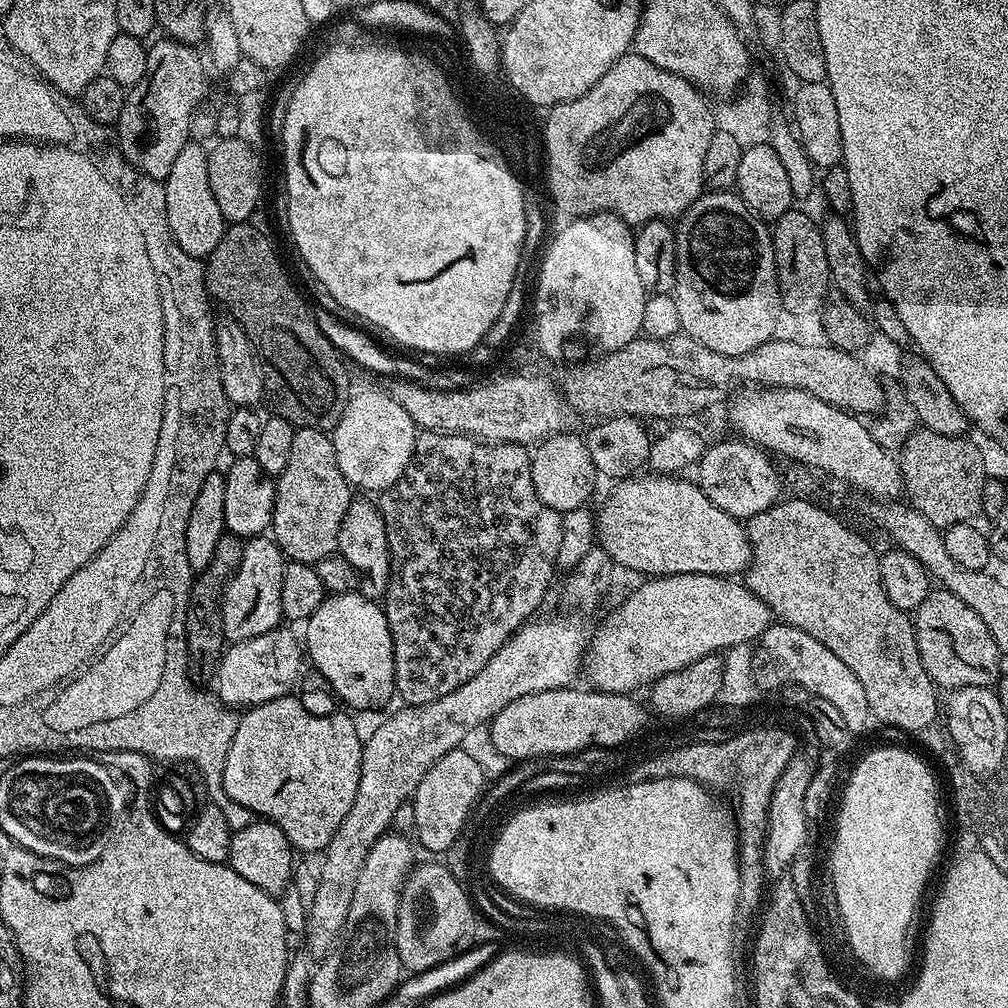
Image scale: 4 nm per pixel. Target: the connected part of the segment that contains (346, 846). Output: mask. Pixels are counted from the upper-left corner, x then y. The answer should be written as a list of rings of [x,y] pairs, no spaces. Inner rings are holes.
[[[536,618],[531,622],[521,624],[517,632],[496,651],[494,658],[490,658],[490,662],[486,662],[486,666],[482,666],[482,670],[478,670],[478,674],[474,674],[474,678],[470,678],[462,686],[458,686],[458,690],[450,690],[450,694],[446,694],[434,702],[400,706],[400,709],[398,709],[392,717],[389,718],[388,716],[384,718],[381,725],[372,733],[370,740],[363,743],[364,753],[362,754],[362,766],[360,767],[360,777],[358,778],[358,794],[354,794],[354,806],[350,806],[350,814],[346,814],[346,818],[342,818],[342,826],[338,826],[334,838],[330,838],[328,847],[325,848],[322,853],[322,859],[324,859],[324,861],[320,864],[320,877],[316,880],[316,893],[313,894],[312,905],[308,908],[308,944],[313,948],[313,950],[311,949],[313,953],[317,952],[316,954],[323,954],[329,951],[332,945],[336,943],[336,937],[340,934],[340,928],[346,922],[346,914],[350,914],[350,902],[354,899],[354,890],[358,886],[358,874],[362,874],[362,862],[366,862],[366,854],[370,854],[370,846],[374,846],[374,842],[378,842],[378,838],[385,835],[385,833],[393,827],[398,810],[405,802],[411,801],[412,795],[416,792],[418,782],[422,782],[422,778],[426,778],[426,770],[430,770],[430,766],[434,766],[434,762],[438,762],[438,758],[442,758],[442,754],[446,754],[450,750],[461,747],[461,745],[465,743],[463,740],[466,739],[479,724],[487,725],[506,706],[510,706],[510,702],[514,702],[514,698],[522,698],[526,694],[538,694],[539,692],[554,690],[555,688],[567,688],[575,681],[572,679],[575,678],[576,671],[581,671],[586,655],[586,632],[584,636],[583,630],[580,629],[578,625],[571,624],[568,620],[540,619],[541,618]]]

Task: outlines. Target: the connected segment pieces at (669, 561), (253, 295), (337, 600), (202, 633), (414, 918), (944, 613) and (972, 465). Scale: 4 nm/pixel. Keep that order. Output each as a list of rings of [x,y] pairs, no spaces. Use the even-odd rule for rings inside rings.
[[[637,474],[619,481],[595,517],[595,535],[599,547],[610,554],[613,565],[641,572],[641,577],[655,578],[674,574],[710,574],[735,577],[743,573],[752,560],[752,547],[748,541],[747,527],[730,514],[718,510],[710,498],[691,479],[680,480],[679,475]]]
[[[228,224],[218,246],[214,246],[214,250],[206,257],[204,284],[208,287],[209,297],[217,305],[220,303],[228,311],[225,313],[240,324],[259,359],[272,367],[266,372],[266,388],[276,407],[273,408],[275,415],[286,418],[296,428],[317,428],[323,432],[335,428],[348,404],[349,365],[344,356],[333,356],[335,347],[328,348],[330,344],[324,344],[326,336],[316,332],[317,324],[308,320],[304,304],[296,300],[296,292],[292,292],[292,288],[288,288],[288,280],[280,276],[280,268],[276,268],[276,260],[272,260],[272,248],[268,248],[268,244],[264,244],[264,240],[260,240],[260,236],[251,229],[233,228]]]
[[[359,591],[328,594],[318,606],[318,610],[310,614],[303,628],[302,644],[306,649],[307,659],[311,667],[323,674],[326,682],[330,682],[333,693],[343,703],[345,700],[352,710],[383,709],[383,704],[396,692],[392,635],[383,607],[368,596],[361,596]]]
[[[225,531],[224,536],[218,538],[218,546],[214,546],[214,558],[210,558],[210,566],[206,566],[206,570],[193,579],[192,594],[188,598],[186,610],[186,646],[188,667],[197,677],[211,677],[216,671],[216,665],[220,663],[221,656],[224,655],[226,637],[222,626],[220,601],[224,588],[232,581],[232,575],[242,562],[244,542],[245,537]]]
[[[443,863],[420,864],[413,867],[411,874],[404,879],[404,889],[400,892],[400,905],[396,919],[396,949],[401,965],[409,973],[425,972],[450,958],[454,958],[457,948],[463,948],[472,934],[477,934],[478,912],[473,899],[464,886],[454,882],[453,875]]]
[[[943,590],[929,591],[928,597],[921,602],[920,607],[914,613],[914,627],[922,666],[937,689],[951,690],[962,686],[982,686],[986,688],[999,681],[1002,675],[1000,648],[994,642],[986,622],[982,622],[982,618],[978,618],[978,614],[974,614],[974,610],[970,610],[970,606],[966,606],[966,602],[962,602],[962,598],[958,598],[952,592]]]
[[[921,427],[906,438],[898,452],[902,492],[907,503],[930,518],[935,528],[941,530],[952,524],[966,524],[981,515],[982,486],[986,479],[984,456],[976,444],[964,436],[947,437]]]

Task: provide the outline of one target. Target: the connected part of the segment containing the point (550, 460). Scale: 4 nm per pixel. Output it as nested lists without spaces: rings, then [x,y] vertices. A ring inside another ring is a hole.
[[[575,431],[556,432],[535,445],[531,453],[530,474],[534,478],[534,490],[550,510],[566,513],[578,510],[589,503],[592,491],[596,488],[598,473],[590,458],[588,441],[583,435],[575,436]]]

